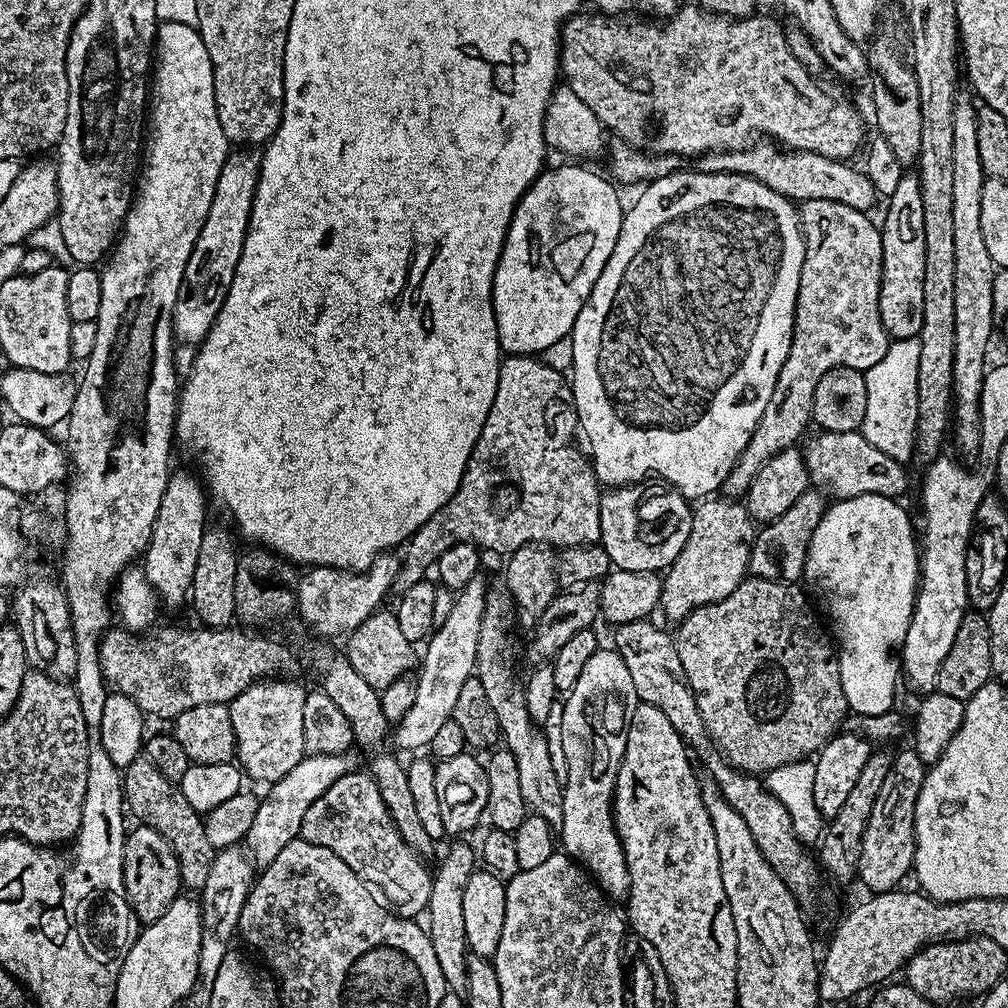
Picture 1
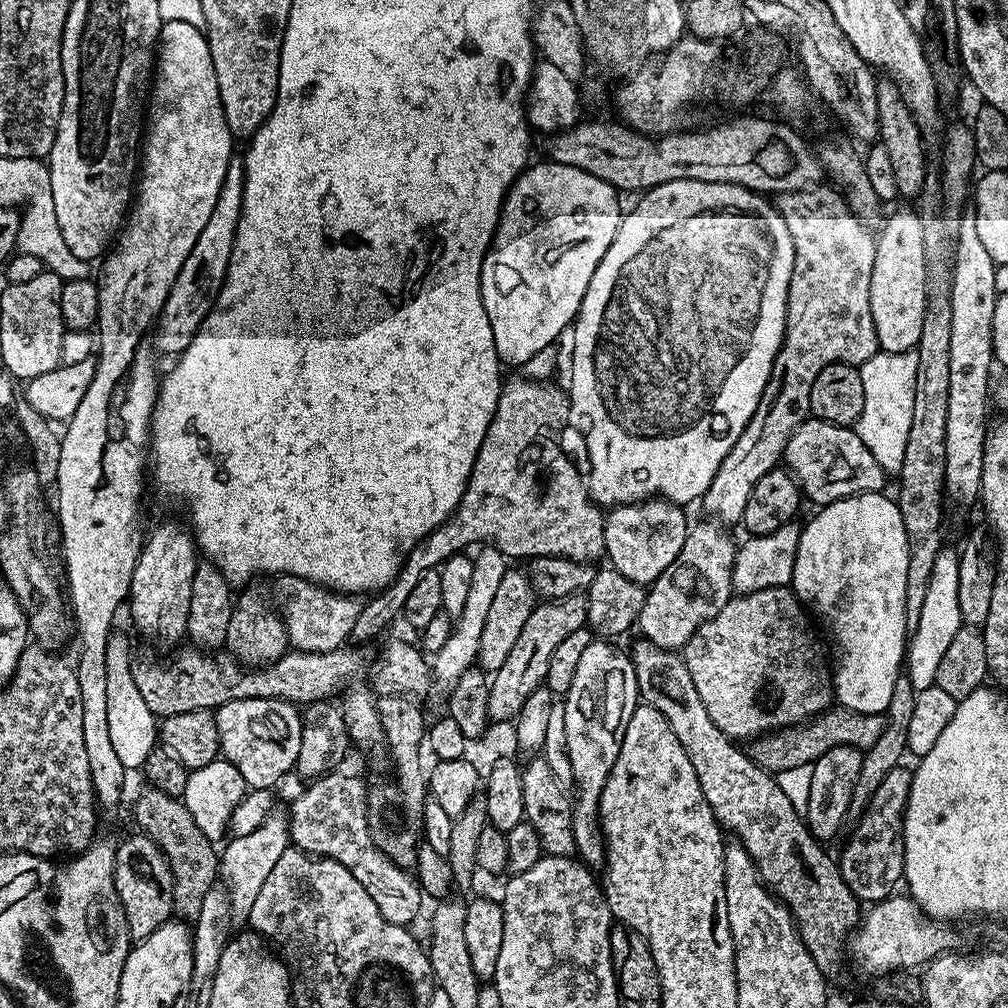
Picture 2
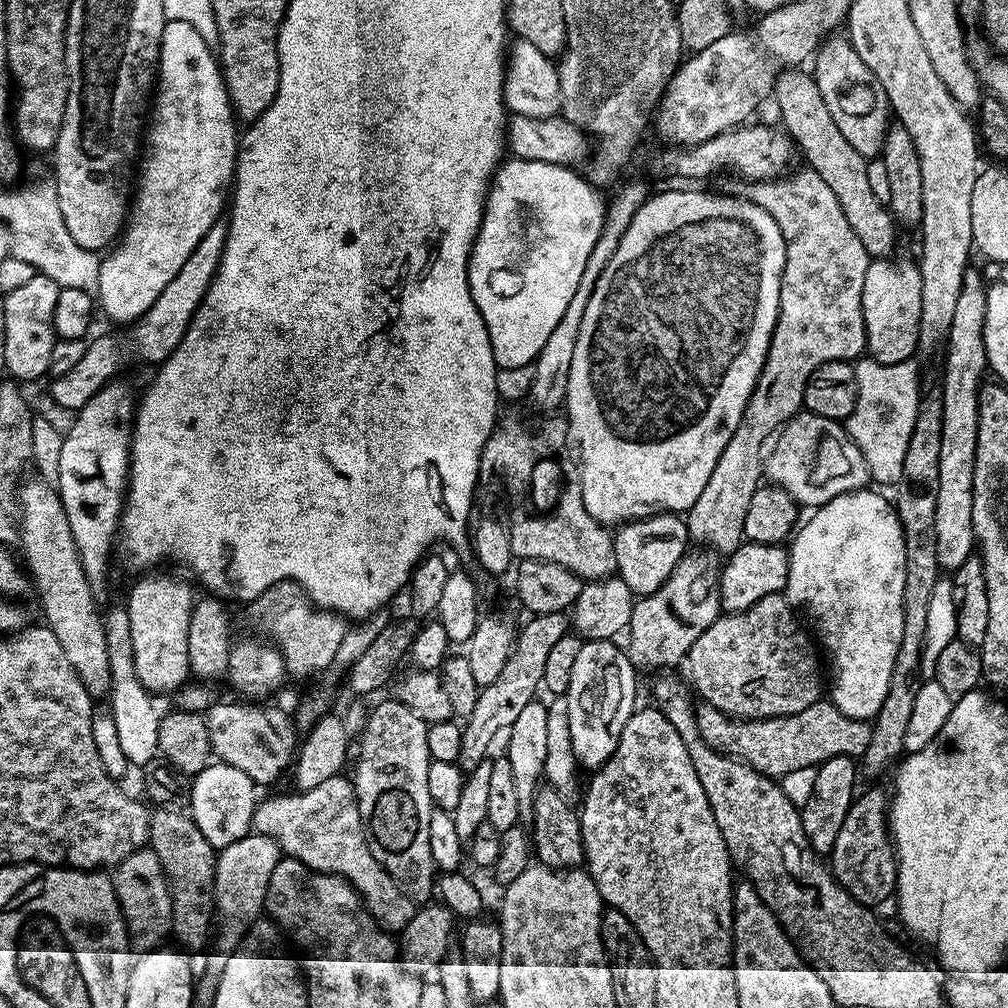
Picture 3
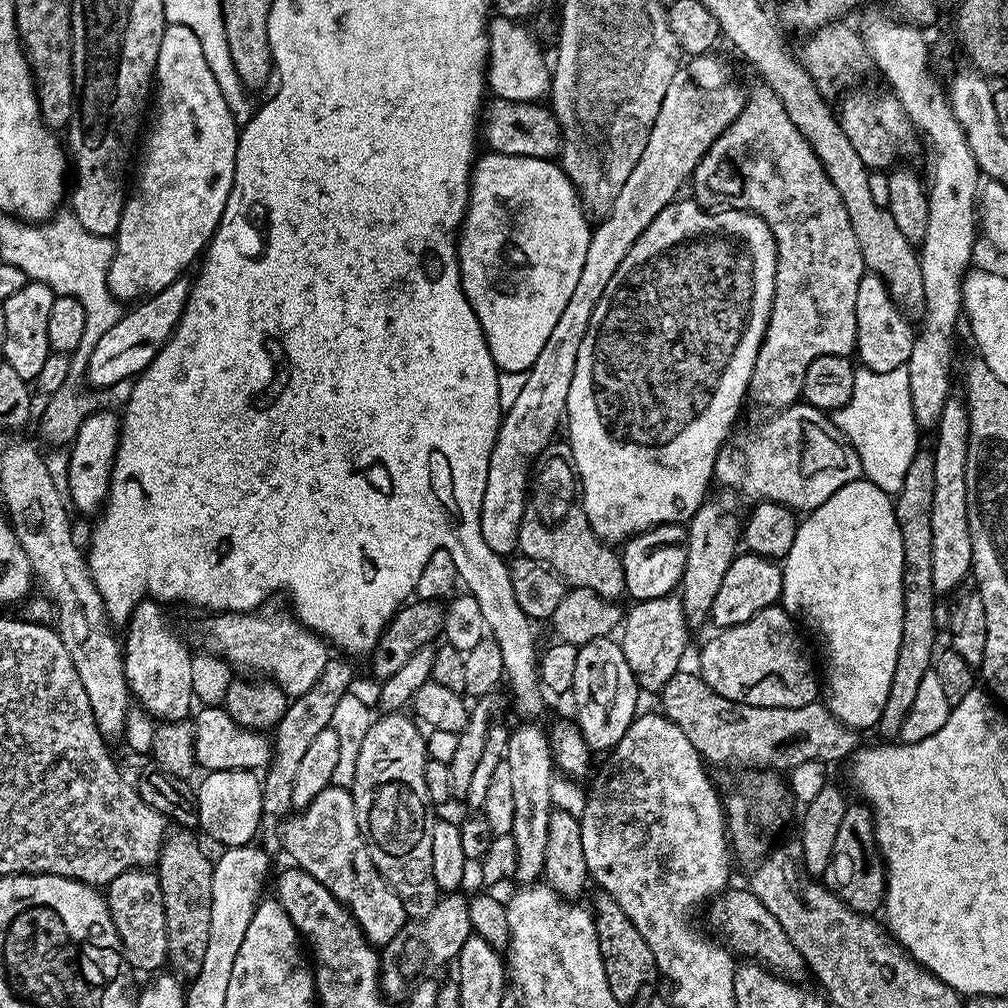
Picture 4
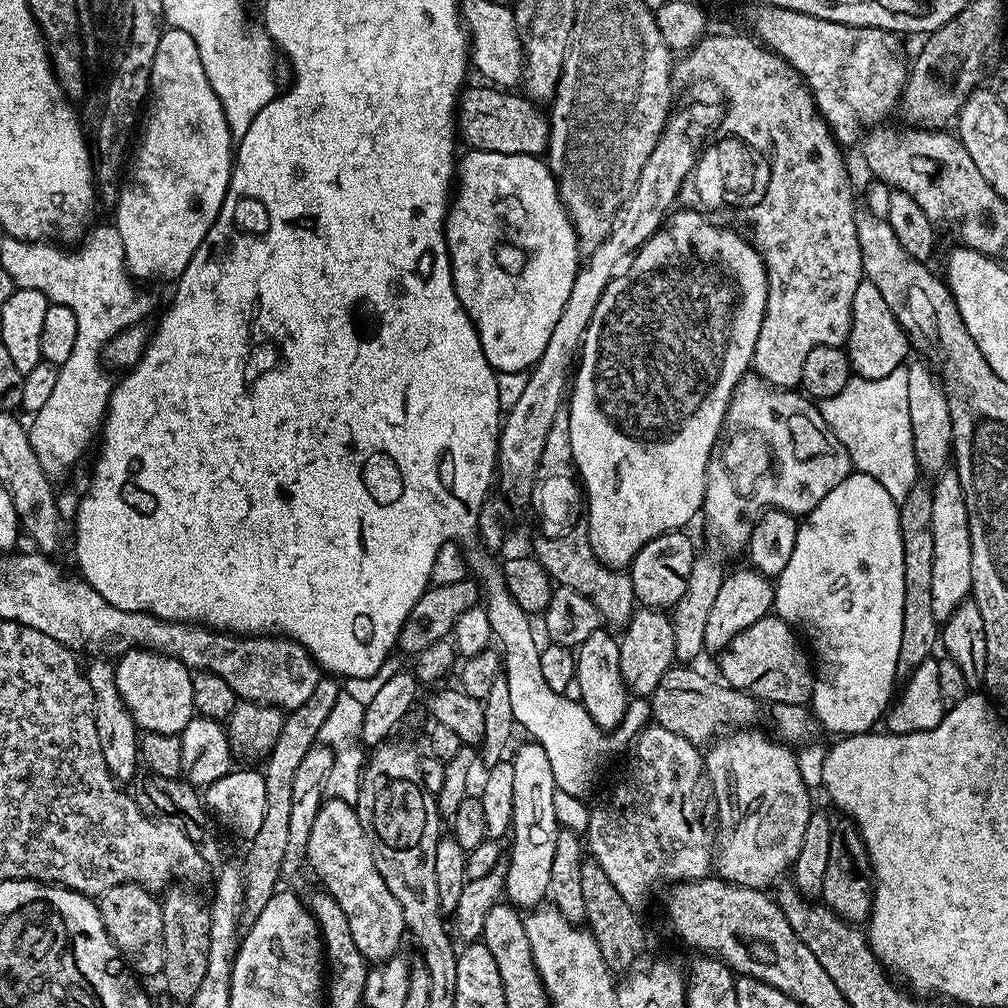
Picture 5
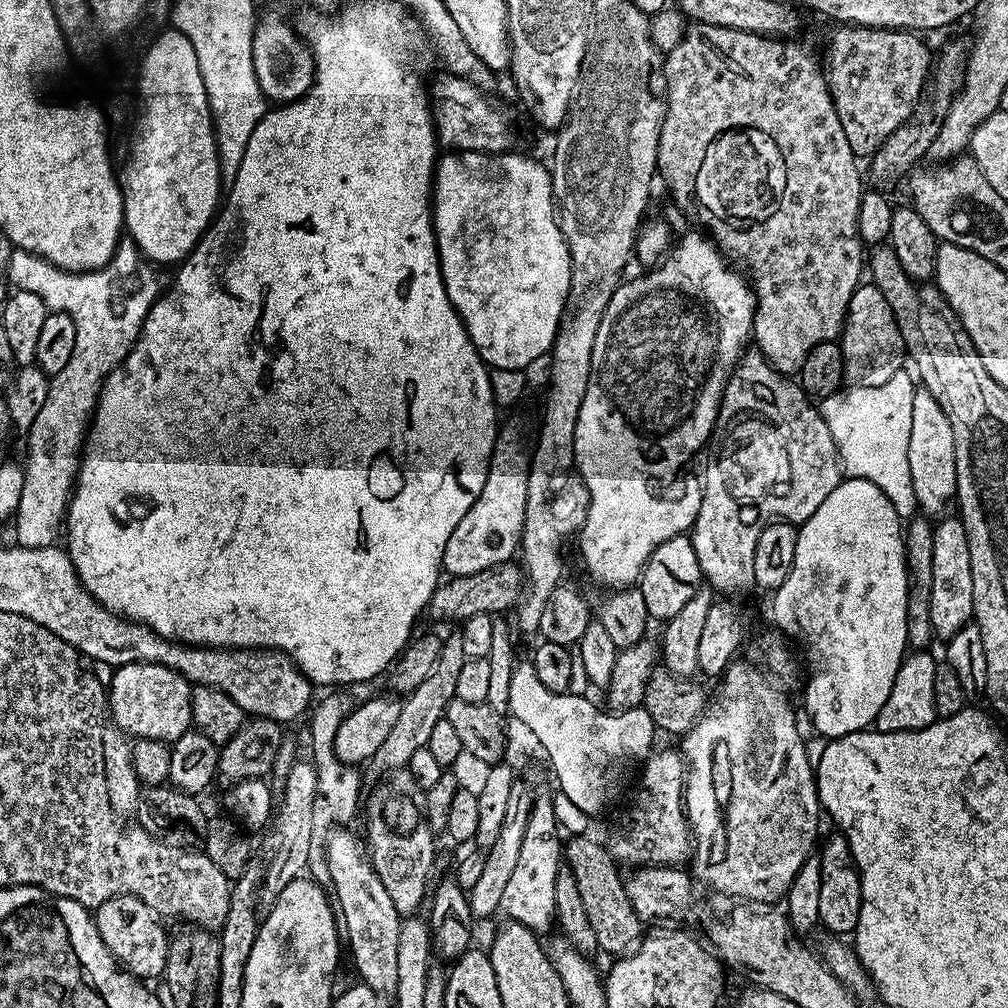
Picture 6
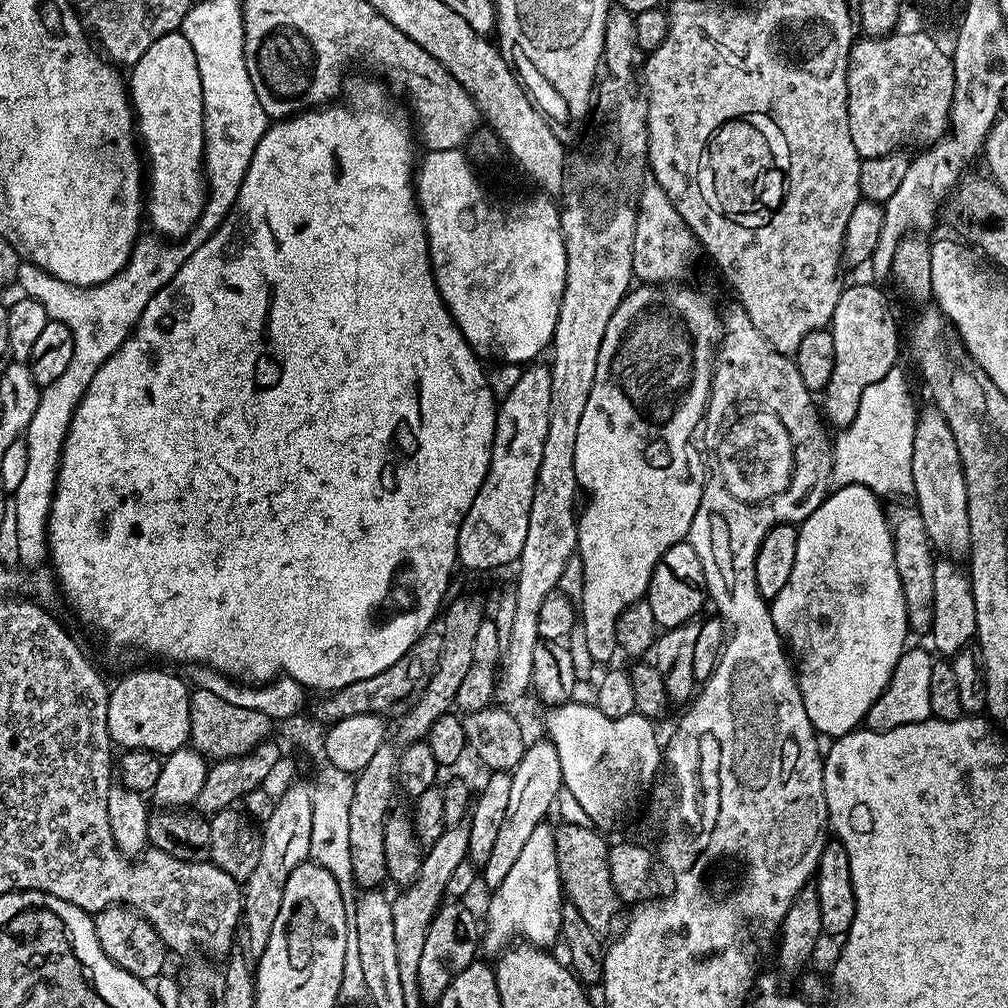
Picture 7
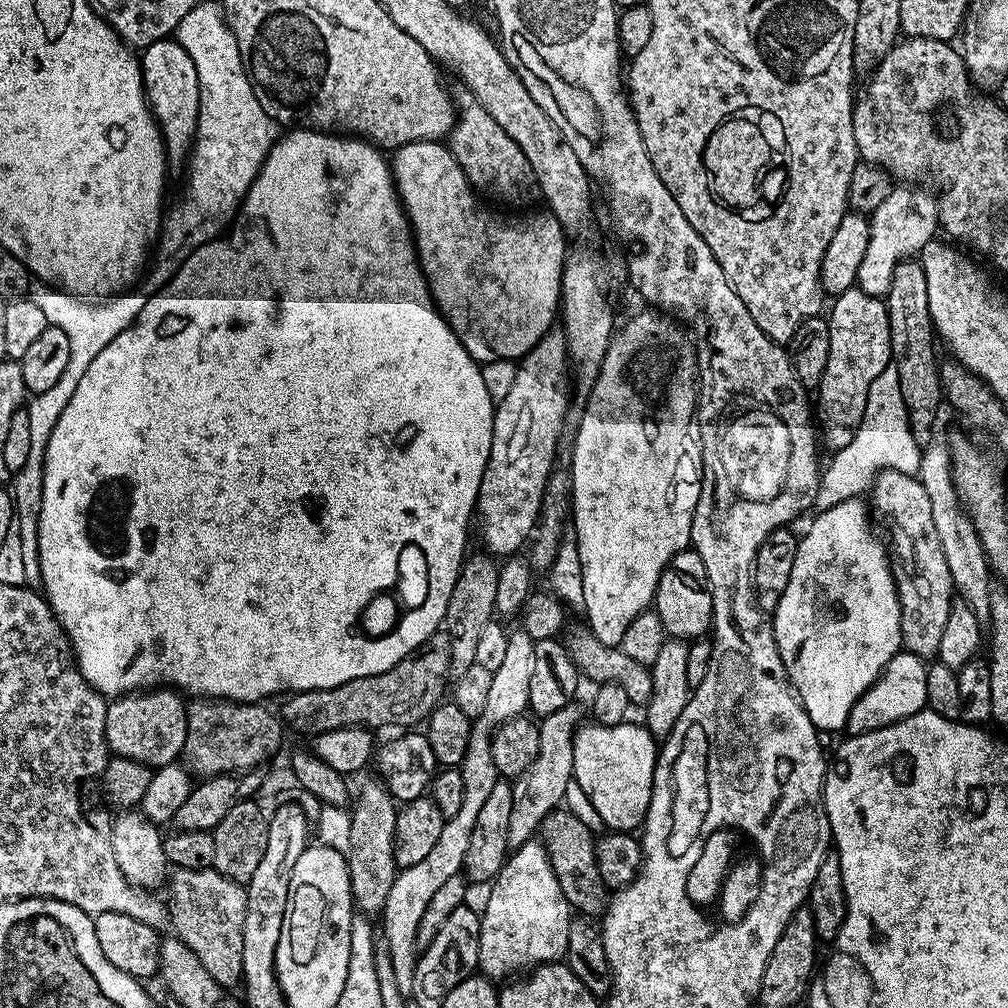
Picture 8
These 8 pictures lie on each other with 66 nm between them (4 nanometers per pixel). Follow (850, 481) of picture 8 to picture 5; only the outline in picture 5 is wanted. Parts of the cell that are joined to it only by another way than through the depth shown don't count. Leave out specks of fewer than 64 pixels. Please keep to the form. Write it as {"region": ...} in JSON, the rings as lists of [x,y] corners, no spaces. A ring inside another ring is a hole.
{"region":[[[902,366],[886,378],[864,380],[853,375],[838,394],[819,401],[818,407],[826,426],[846,446],[857,472],[878,478],[890,493],[890,498],[901,501],[918,483],[918,469],[914,454],[914,438],[910,434],[910,405],[906,395],[907,367]]]}

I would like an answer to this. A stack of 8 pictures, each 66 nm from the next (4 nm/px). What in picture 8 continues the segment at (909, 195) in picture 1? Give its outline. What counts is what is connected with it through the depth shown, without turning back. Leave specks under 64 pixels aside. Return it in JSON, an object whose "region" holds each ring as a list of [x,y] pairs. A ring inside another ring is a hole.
{"region":[[[853,286],[831,301],[832,313],[827,313],[830,330],[830,358],[826,358],[826,374],[822,374],[822,382],[814,396],[814,416],[818,421],[818,432],[822,444],[835,454],[840,449],[850,446],[862,418],[866,414],[866,398],[870,394],[870,386],[878,374],[882,374],[892,364],[892,347],[890,346],[890,322],[888,321],[888,305],[881,297],[871,296]]]}

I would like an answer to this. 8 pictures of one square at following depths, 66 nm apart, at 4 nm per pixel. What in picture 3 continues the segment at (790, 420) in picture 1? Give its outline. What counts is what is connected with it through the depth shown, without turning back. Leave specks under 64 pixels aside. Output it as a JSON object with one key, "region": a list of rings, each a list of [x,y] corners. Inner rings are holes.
{"region":[[[807,166],[801,168],[801,172],[793,171],[783,178],[753,180],[743,185],[743,199],[762,206],[762,210],[766,210],[766,214],[778,222],[778,230],[782,230],[782,238],[786,242],[786,266],[780,283],[778,318],[772,331],[768,357],[764,359],[764,368],[750,394],[738,430],[734,430],[726,450],[722,450],[714,466],[714,474],[710,474],[710,482],[706,482],[702,494],[698,494],[698,502],[694,502],[694,506],[686,513],[689,537],[695,543],[696,540],[700,543],[697,545],[707,546],[724,558],[731,556],[745,543],[746,509],[750,506],[750,498],[754,498],[756,491],[762,487],[762,477],[766,472],[766,448],[763,448],[763,444],[767,445],[774,434],[779,433],[804,408],[806,382],[814,370],[818,370],[818,366],[835,360],[855,362],[865,355],[868,347],[862,318],[862,282],[866,279],[869,254],[862,242],[858,242],[858,234],[854,234],[850,222],[846,222],[846,214],[842,214],[842,206],[838,206],[834,190],[830,190],[830,186],[818,178],[814,169]]]}

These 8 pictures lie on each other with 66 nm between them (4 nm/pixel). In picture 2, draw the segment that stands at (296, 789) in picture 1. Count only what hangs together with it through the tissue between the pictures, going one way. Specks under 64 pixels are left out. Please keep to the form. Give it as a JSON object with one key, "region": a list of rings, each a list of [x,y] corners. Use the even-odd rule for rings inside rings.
{"region":[[[276,810],[269,811],[262,823],[256,830],[249,834],[231,837],[225,843],[225,850],[221,851],[218,860],[218,872],[224,876],[228,885],[228,893],[231,898],[232,925],[233,927],[243,927],[249,918],[250,910],[253,909],[255,899],[258,898],[259,891],[262,890],[263,883],[266,882],[275,863],[282,858],[291,843],[291,821],[284,813]]]}

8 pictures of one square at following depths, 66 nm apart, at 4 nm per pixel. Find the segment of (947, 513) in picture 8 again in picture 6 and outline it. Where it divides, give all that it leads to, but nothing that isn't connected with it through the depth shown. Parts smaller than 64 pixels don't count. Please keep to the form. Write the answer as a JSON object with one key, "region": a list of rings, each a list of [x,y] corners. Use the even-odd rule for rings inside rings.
{"region":[[[922,386],[917,387],[914,394],[906,458],[910,461],[910,482],[914,482],[917,509],[929,518],[939,517],[945,511],[943,508],[953,503],[956,494],[958,466],[954,458],[954,430],[950,427],[950,418],[946,418],[946,410],[942,410],[934,394]]]}

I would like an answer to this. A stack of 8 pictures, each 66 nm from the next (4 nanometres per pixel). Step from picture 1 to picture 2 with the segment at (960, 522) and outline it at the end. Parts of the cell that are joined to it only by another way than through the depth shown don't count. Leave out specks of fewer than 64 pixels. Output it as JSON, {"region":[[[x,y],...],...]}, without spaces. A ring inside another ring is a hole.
{"region":[[[948,546],[943,547],[936,556],[918,626],[912,630],[905,647],[904,668],[912,688],[916,691],[935,685],[942,655],[946,654],[951,639],[964,624],[961,607],[958,606],[958,556],[959,553],[955,549],[948,549]]]}

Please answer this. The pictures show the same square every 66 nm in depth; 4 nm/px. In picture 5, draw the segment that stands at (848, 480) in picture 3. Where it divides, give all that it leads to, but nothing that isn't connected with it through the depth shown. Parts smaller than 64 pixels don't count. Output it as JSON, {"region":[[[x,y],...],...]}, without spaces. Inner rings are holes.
{"region":[[[746,374],[734,386],[718,438],[708,459],[708,473],[704,479],[704,506],[702,521],[708,536],[728,552],[745,551],[756,520],[770,508],[793,514],[807,514],[848,477],[853,471],[852,459],[826,426],[819,407],[807,395],[796,390],[775,388],[760,376]]]}

